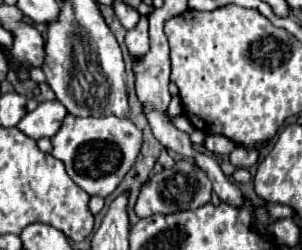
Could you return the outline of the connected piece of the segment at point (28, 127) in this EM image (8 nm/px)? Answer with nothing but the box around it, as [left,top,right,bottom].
[18,101,68,139]

